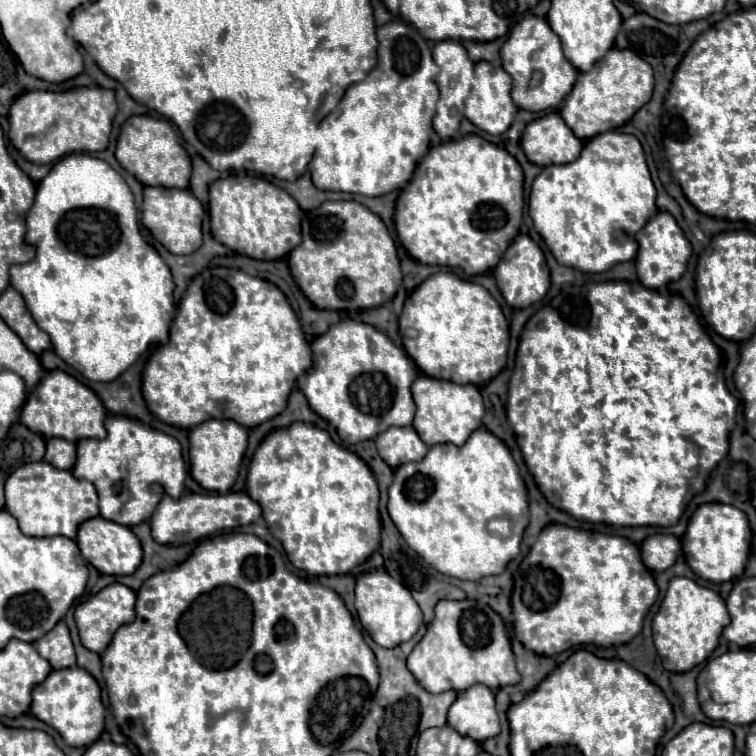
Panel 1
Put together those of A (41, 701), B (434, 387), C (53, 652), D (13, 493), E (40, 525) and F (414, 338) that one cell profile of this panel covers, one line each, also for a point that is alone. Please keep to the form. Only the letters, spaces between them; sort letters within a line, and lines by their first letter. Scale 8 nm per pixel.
A
B
C
D E
F

